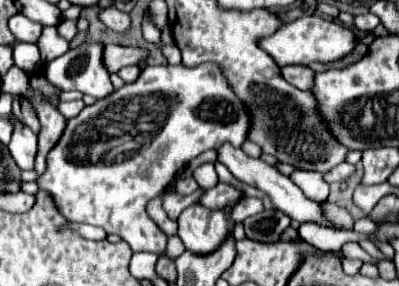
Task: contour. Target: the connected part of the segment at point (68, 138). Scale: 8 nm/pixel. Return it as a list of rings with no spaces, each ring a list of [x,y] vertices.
[[[206,62],[206,64],[200,64],[200,66],[194,66],[194,68],[186,68],[184,64],[178,64],[178,66],[170,66],[170,64],[164,64],[164,66],[146,66],[140,74],[140,78],[132,84],[124,84],[120,90],[116,90],[114,94],[110,94],[108,98],[104,100],[98,100],[94,106],[86,106],[76,118],[70,118],[68,120],[68,126],[60,138],[60,142],[56,144],[56,148],[52,148],[52,152],[48,154],[48,170],[36,180],[40,190],[48,190],[52,192],[54,200],[56,200],[56,206],[60,210],[60,214],[64,214],[68,220],[72,222],[84,222],[84,224],[94,224],[94,226],[100,226],[104,228],[108,234],[118,234],[122,240],[126,240],[130,244],[130,248],[134,252],[154,252],[154,254],[162,254],[166,250],[166,234],[150,220],[150,216],[146,214],[146,204],[148,200],[156,198],[176,176],[176,172],[186,164],[190,162],[192,158],[196,158],[200,152],[204,150],[210,150],[210,148],[218,148],[222,146],[224,142],[230,142],[232,146],[242,146],[248,132],[250,132],[250,122],[252,122],[252,116],[250,112],[246,110],[246,106],[240,102],[240,98],[234,94],[234,90],[230,88],[222,68],[214,62]]]

